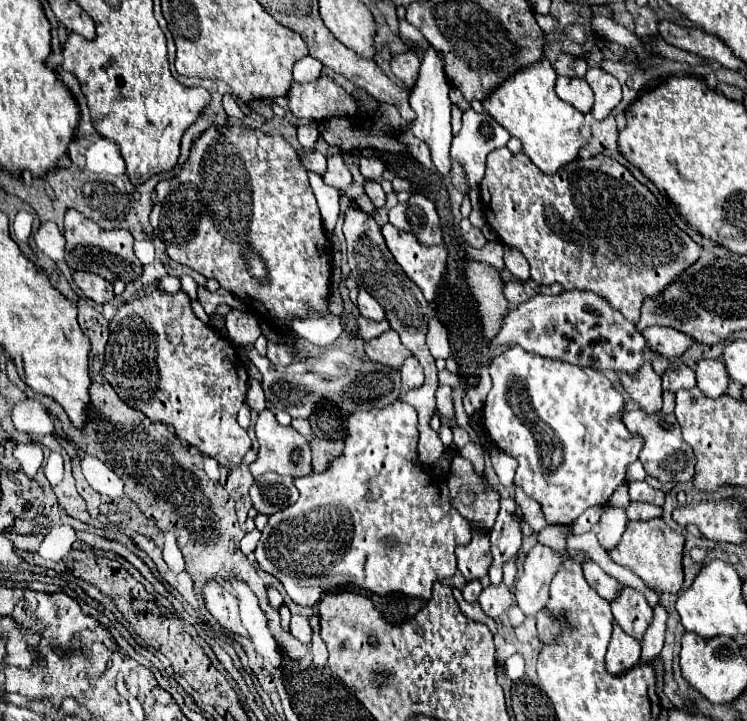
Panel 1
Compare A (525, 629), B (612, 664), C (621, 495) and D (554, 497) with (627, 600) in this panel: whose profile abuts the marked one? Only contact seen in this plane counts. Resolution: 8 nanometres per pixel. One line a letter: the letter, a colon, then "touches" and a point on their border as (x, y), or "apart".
A: apart
B: touches (625, 631)
C: apart
D: apart

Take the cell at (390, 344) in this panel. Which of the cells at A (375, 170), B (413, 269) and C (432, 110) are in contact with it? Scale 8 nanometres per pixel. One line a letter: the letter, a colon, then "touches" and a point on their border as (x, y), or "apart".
A: apart
B: apart
C: apart

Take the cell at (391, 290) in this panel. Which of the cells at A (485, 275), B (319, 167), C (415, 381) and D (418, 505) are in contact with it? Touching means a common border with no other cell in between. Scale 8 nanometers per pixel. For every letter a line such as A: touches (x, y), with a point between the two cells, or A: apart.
A: apart
B: apart
C: touches (422, 371)
D: touches (417, 430)

